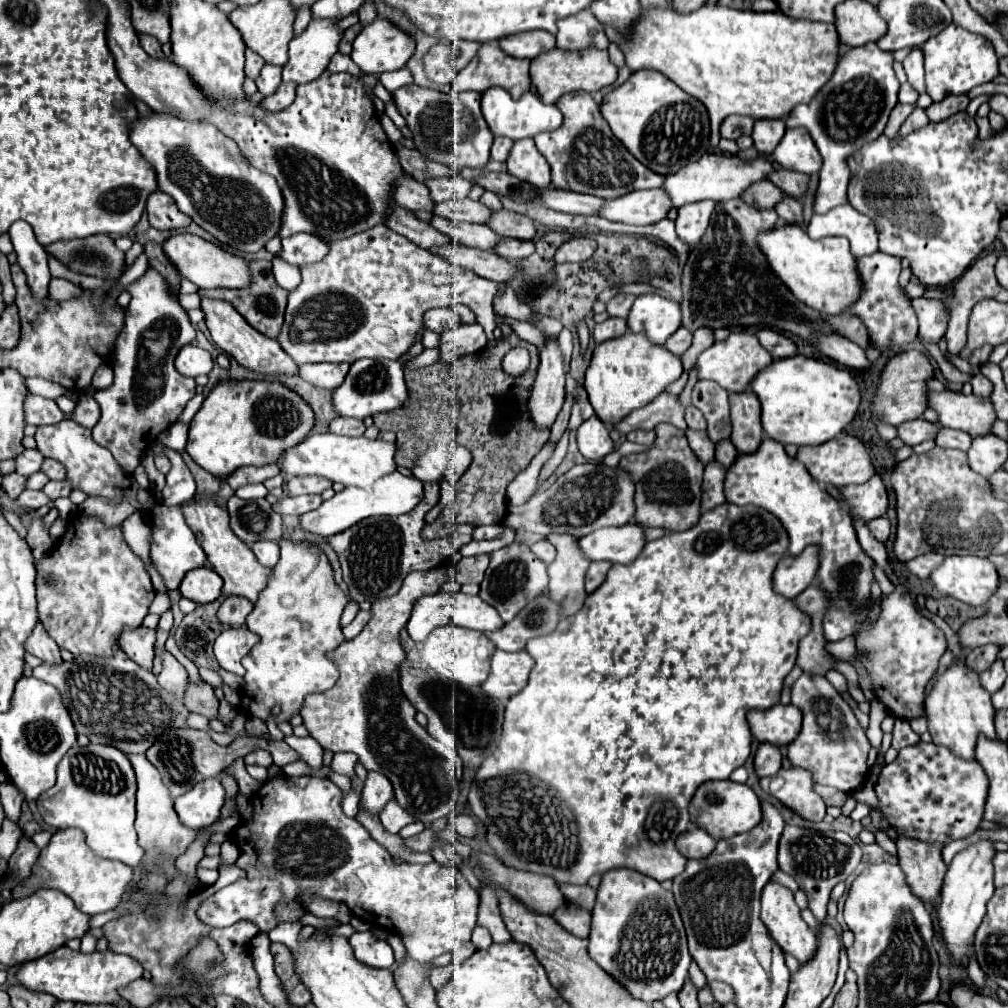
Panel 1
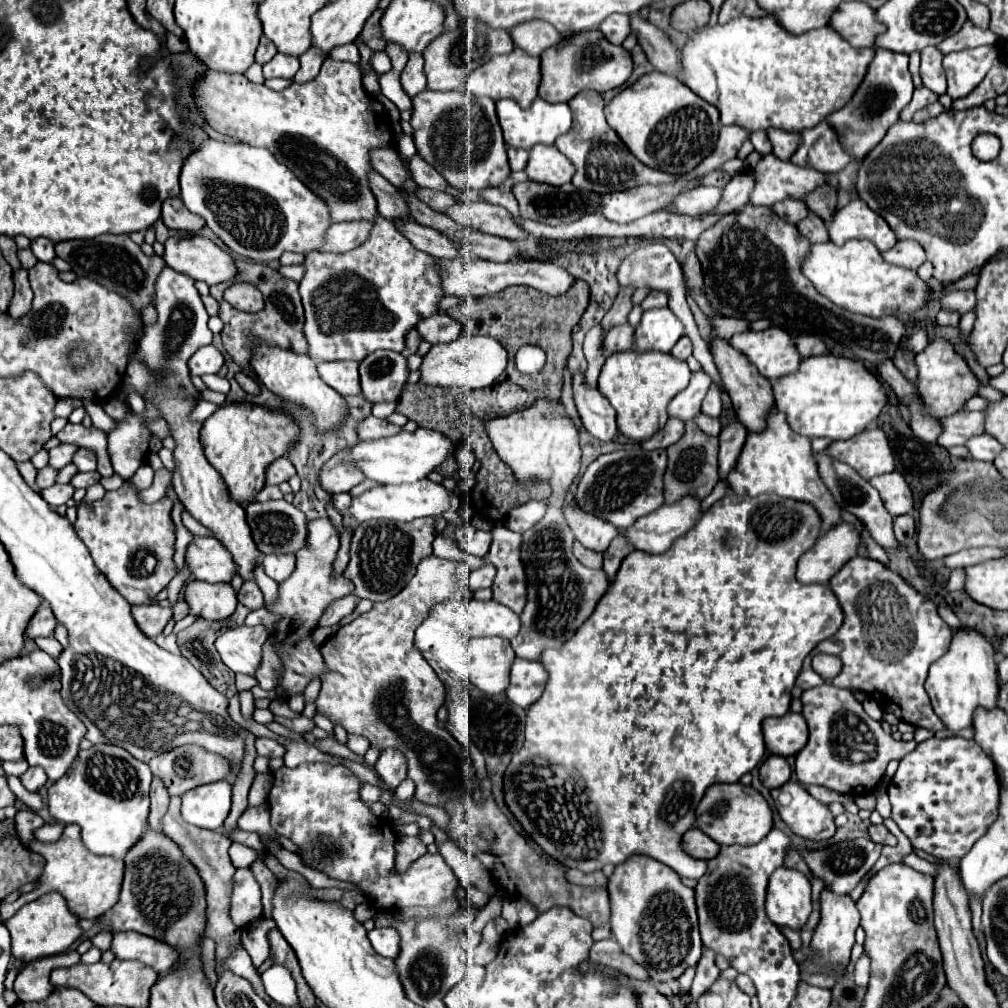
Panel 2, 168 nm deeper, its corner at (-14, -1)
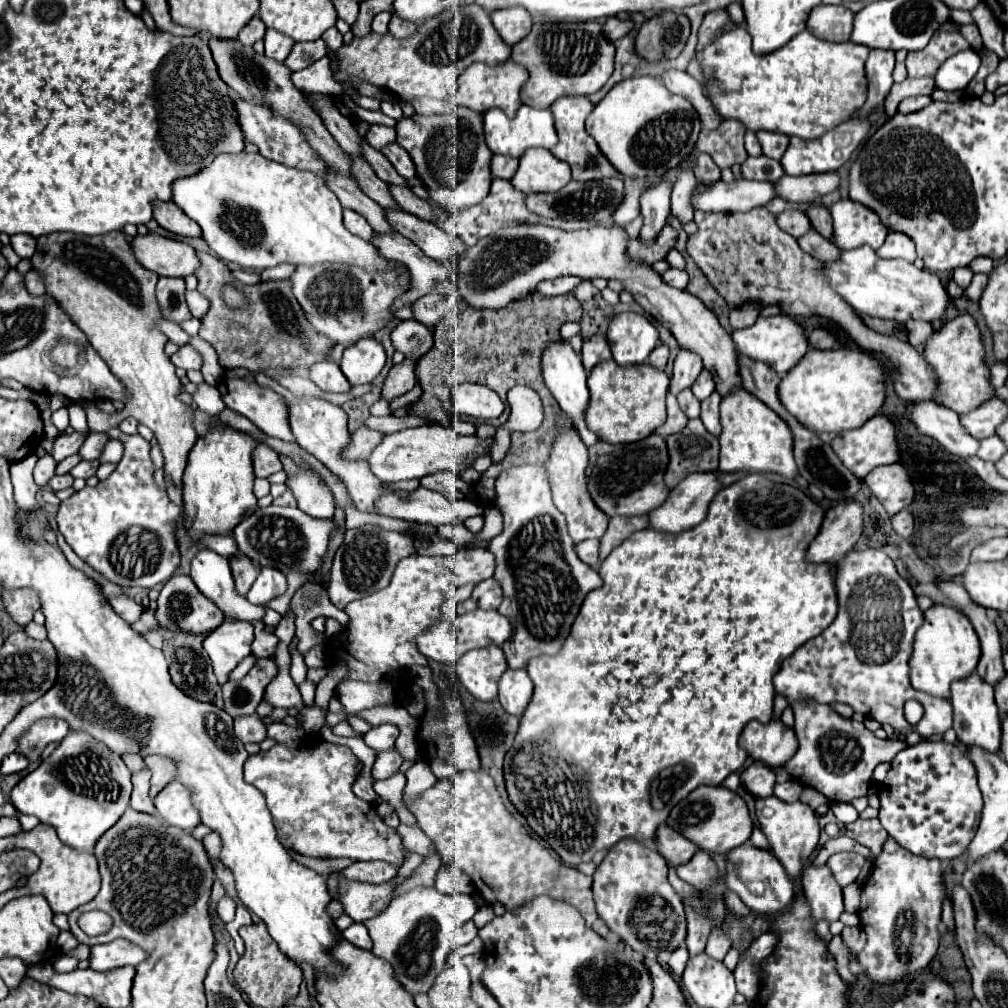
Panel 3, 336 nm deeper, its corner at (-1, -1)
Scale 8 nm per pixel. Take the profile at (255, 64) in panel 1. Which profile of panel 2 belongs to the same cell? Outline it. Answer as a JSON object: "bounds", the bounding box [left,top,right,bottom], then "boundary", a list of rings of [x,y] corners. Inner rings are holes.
{"bounds":[255,37,277,65],"boundary":[[[261,37],[261,43],[259,43],[257,53],[255,53],[255,61],[265,65],[267,61],[271,61],[275,57],[275,53],[277,53],[277,47],[267,37]]]}

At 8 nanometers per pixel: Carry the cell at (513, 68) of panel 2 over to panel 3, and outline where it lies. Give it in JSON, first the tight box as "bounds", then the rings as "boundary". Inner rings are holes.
{"bounds":[450,57,528,117],"boundary":[[[512,57],[504,63],[498,63],[498,65],[488,65],[488,63],[478,61],[478,63],[472,63],[470,67],[466,67],[466,71],[462,71],[462,75],[458,75],[456,85],[450,89],[450,101],[454,105],[470,107],[480,113],[488,111],[490,107],[498,107],[498,109],[506,111],[508,117],[514,117],[518,107],[522,105],[520,89],[526,81],[528,81],[526,67],[516,63]]]}

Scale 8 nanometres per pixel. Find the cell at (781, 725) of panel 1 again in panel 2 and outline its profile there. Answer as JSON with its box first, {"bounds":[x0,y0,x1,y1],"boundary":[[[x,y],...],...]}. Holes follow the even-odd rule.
{"bounds":[763,711,809,757],"boundary":[[[789,711],[783,717],[765,719],[763,737],[765,737],[765,745],[767,745],[769,753],[793,757],[807,745],[809,729],[807,729],[803,715]]]}

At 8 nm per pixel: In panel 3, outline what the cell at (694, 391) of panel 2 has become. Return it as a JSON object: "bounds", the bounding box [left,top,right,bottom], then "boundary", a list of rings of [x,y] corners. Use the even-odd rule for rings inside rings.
{"bounds":[670,349,702,395],"boundary":[[[680,349],[674,361],[674,377],[670,381],[670,393],[678,395],[682,389],[692,387],[700,371],[702,371],[702,359],[698,359],[698,355],[694,355],[692,351]]]}

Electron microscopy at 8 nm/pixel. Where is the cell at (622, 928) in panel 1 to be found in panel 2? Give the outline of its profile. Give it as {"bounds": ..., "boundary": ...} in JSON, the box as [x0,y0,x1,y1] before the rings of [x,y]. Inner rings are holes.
{"bounds":[607,855,703,981],"boundary":[[[633,855],[627,863],[615,867],[607,889],[611,897],[613,937],[653,979],[669,981],[679,977],[689,965],[697,965],[703,943],[697,925],[695,891],[685,887],[671,867],[647,859],[647,855]]]}

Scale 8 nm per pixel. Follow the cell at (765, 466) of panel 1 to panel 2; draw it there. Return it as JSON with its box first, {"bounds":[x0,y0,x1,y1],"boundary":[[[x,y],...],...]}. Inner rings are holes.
{"bounds":[727,409,841,531],"boundary":[[[777,409],[769,411],[767,427],[763,431],[747,435],[743,451],[739,455],[739,463],[735,463],[735,471],[731,471],[731,475],[727,475],[727,481],[729,481],[729,487],[737,495],[757,497],[761,493],[777,493],[787,499],[811,503],[823,519],[823,531],[827,531],[839,523],[841,509],[819,479],[815,455],[811,451],[811,439],[795,433],[789,427],[785,415]]]}

